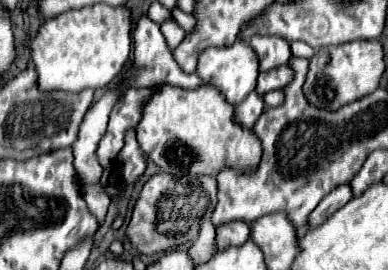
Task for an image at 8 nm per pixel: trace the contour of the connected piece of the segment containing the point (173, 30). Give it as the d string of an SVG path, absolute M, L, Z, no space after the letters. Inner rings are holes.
M164 21L160 29L162 29L162 33L164 33L164 37L166 37L166 43L168 43L170 49L178 47L180 41L184 39L184 35L186 35L186 33L178 27L178 23L172 23L172 21Z

